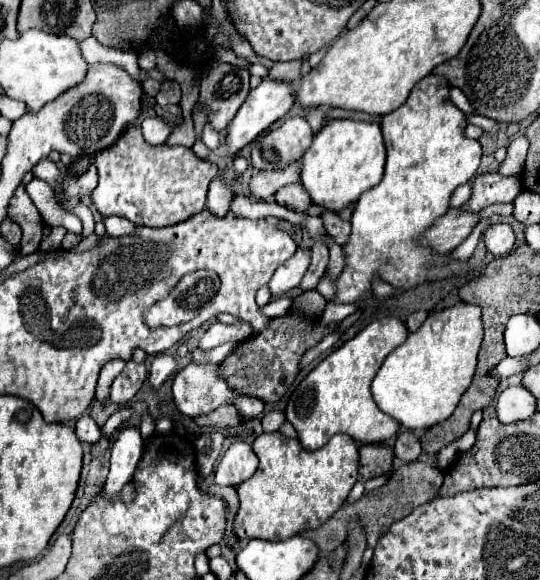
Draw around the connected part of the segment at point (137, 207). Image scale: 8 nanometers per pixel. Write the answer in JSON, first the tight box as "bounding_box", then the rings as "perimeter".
{"bounding_box":[92,126,218,226],"perimeter":[[[130,126],[126,134],[118,138],[110,148],[96,154],[96,168],[98,168],[98,186],[92,192],[92,202],[102,216],[122,216],[140,226],[174,226],[180,224],[194,214],[204,210],[206,204],[206,190],[212,178],[218,174],[218,168],[210,162],[200,160],[190,148],[184,146],[148,146],[140,134],[138,126]]]}

